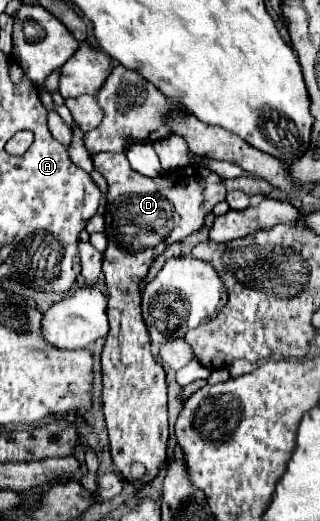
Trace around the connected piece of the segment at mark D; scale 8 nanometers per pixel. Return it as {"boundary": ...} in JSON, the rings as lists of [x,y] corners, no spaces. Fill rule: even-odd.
{"boundary":[[[97,152],[91,154],[93,168],[103,174],[107,180],[107,196],[119,196],[115,202],[109,202],[105,206],[105,236],[107,236],[107,250],[103,256],[103,274],[109,288],[109,304],[107,304],[107,318],[109,318],[109,334],[105,340],[105,348],[101,354],[103,364],[103,412],[107,420],[107,432],[111,442],[111,458],[123,478],[137,490],[151,484],[155,476],[161,470],[161,464],[167,462],[167,384],[165,384],[165,372],[159,362],[153,360],[149,352],[149,332],[145,328],[145,322],[141,318],[141,296],[139,296],[139,282],[147,274],[153,260],[163,252],[163,244],[169,246],[169,242],[179,242],[187,238],[189,234],[197,232],[203,226],[205,216],[213,210],[217,202],[225,198],[225,186],[223,180],[207,170],[201,164],[185,166],[177,170],[161,172],[155,178],[141,176],[131,170],[129,160],[123,152]],[[133,462],[145,464],[147,472],[141,482],[135,482],[129,476],[129,468]]]}

